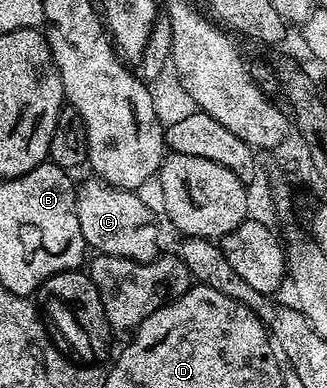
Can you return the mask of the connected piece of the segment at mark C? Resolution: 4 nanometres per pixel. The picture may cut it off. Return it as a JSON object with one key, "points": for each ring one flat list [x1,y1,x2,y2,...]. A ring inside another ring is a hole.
{"points":[[89,176,85,183,76,187,77,192,77,215,79,216,79,228,85,237,86,247,92,248,97,254,110,254,136,262,152,262,158,257,159,249,157,241,158,219,150,208,140,200,137,192,131,190,120,190,118,186,107,186,102,184,96,177]]}

